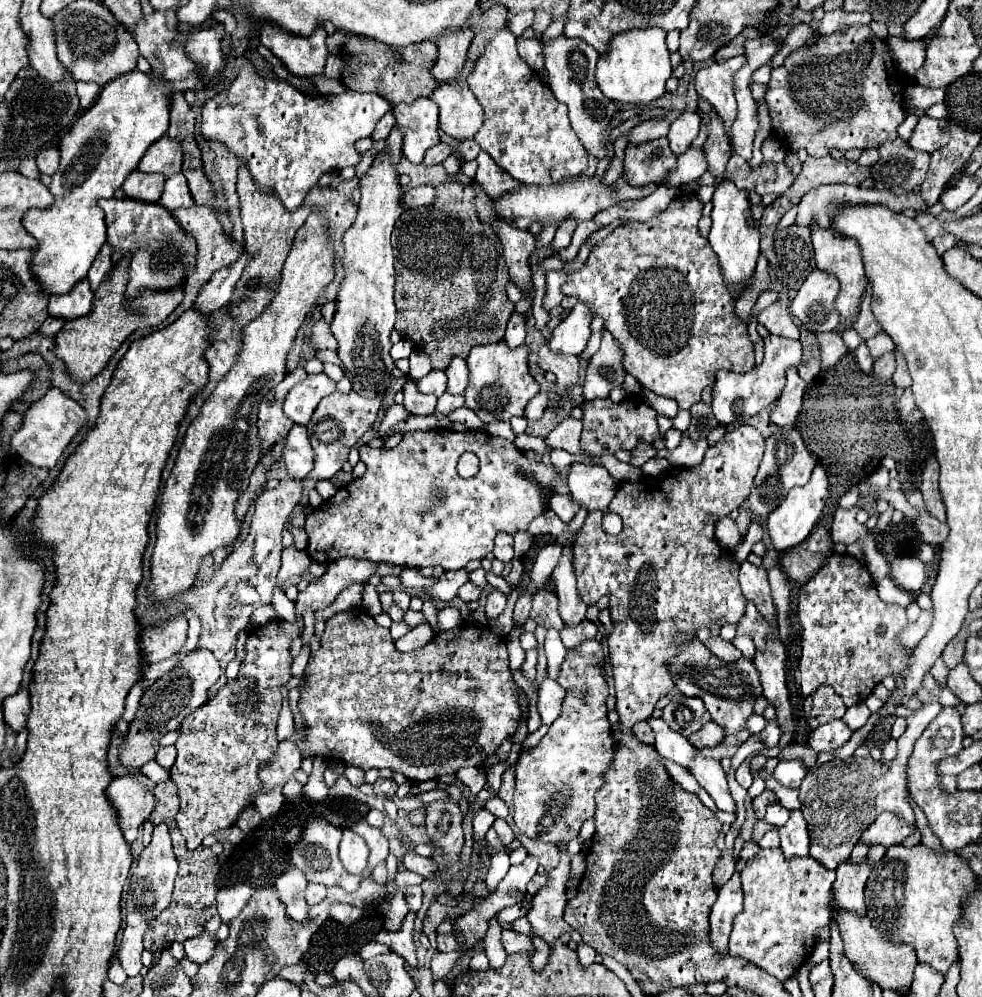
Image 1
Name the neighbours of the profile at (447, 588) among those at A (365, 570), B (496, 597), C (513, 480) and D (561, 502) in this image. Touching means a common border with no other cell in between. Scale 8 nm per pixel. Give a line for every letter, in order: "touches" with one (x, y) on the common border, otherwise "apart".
A: apart
B: apart
C: touches (455, 569)
D: apart

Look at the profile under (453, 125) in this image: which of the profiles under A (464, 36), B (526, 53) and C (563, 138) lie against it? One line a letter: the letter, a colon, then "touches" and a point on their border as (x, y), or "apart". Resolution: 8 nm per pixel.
A: touches (449, 81)
B: apart
C: touches (478, 103)

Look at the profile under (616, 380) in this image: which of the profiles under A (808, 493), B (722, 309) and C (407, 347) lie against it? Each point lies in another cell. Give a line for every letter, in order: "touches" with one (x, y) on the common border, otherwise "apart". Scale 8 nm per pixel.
A: apart
B: touches (619, 348)
C: apart

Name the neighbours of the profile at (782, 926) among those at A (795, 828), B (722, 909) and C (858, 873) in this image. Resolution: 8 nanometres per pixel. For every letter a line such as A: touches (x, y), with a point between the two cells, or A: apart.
A: touches (792, 856)
B: touches (737, 913)
C: touches (831, 889)

